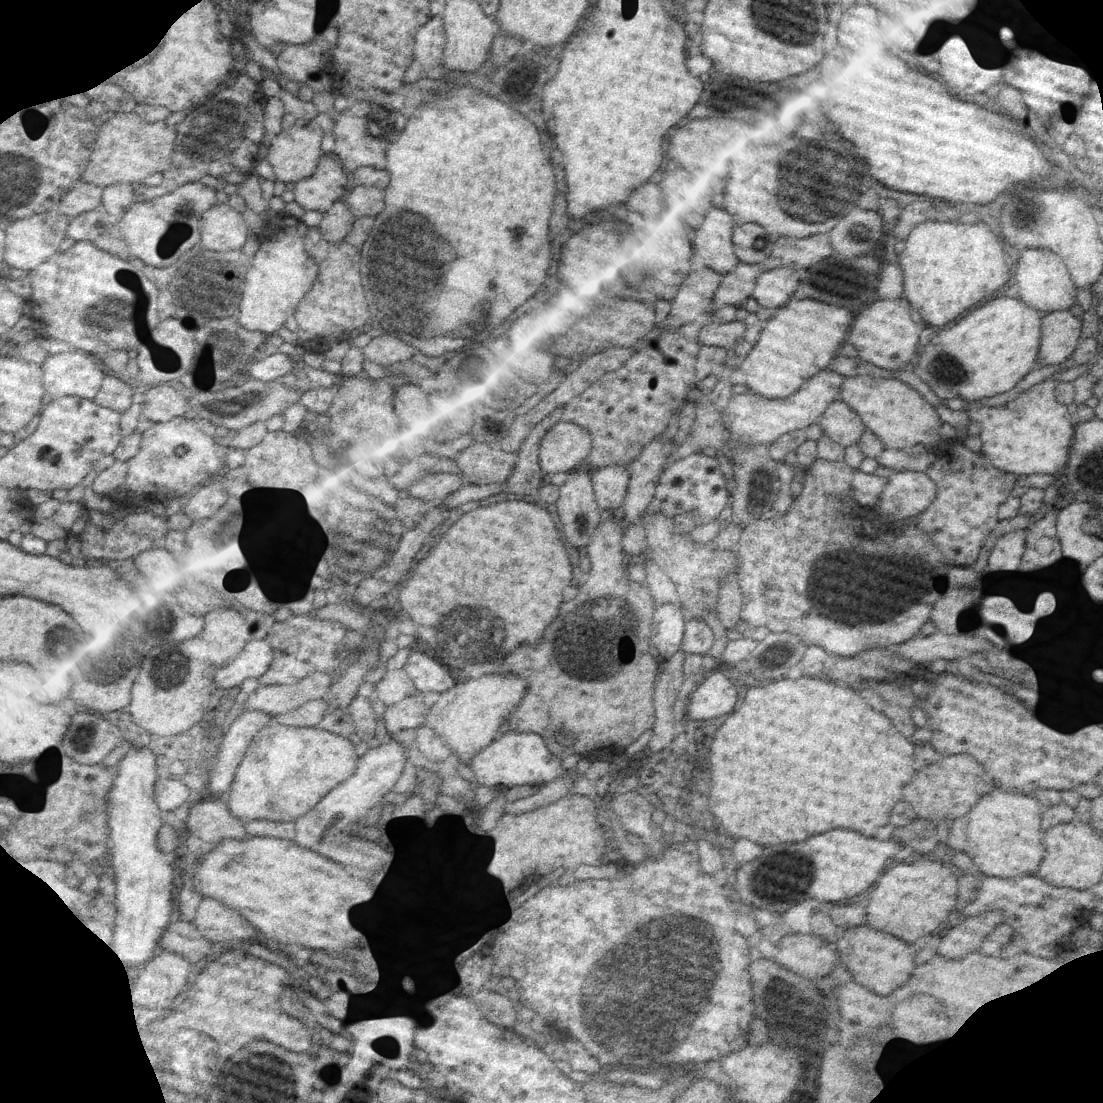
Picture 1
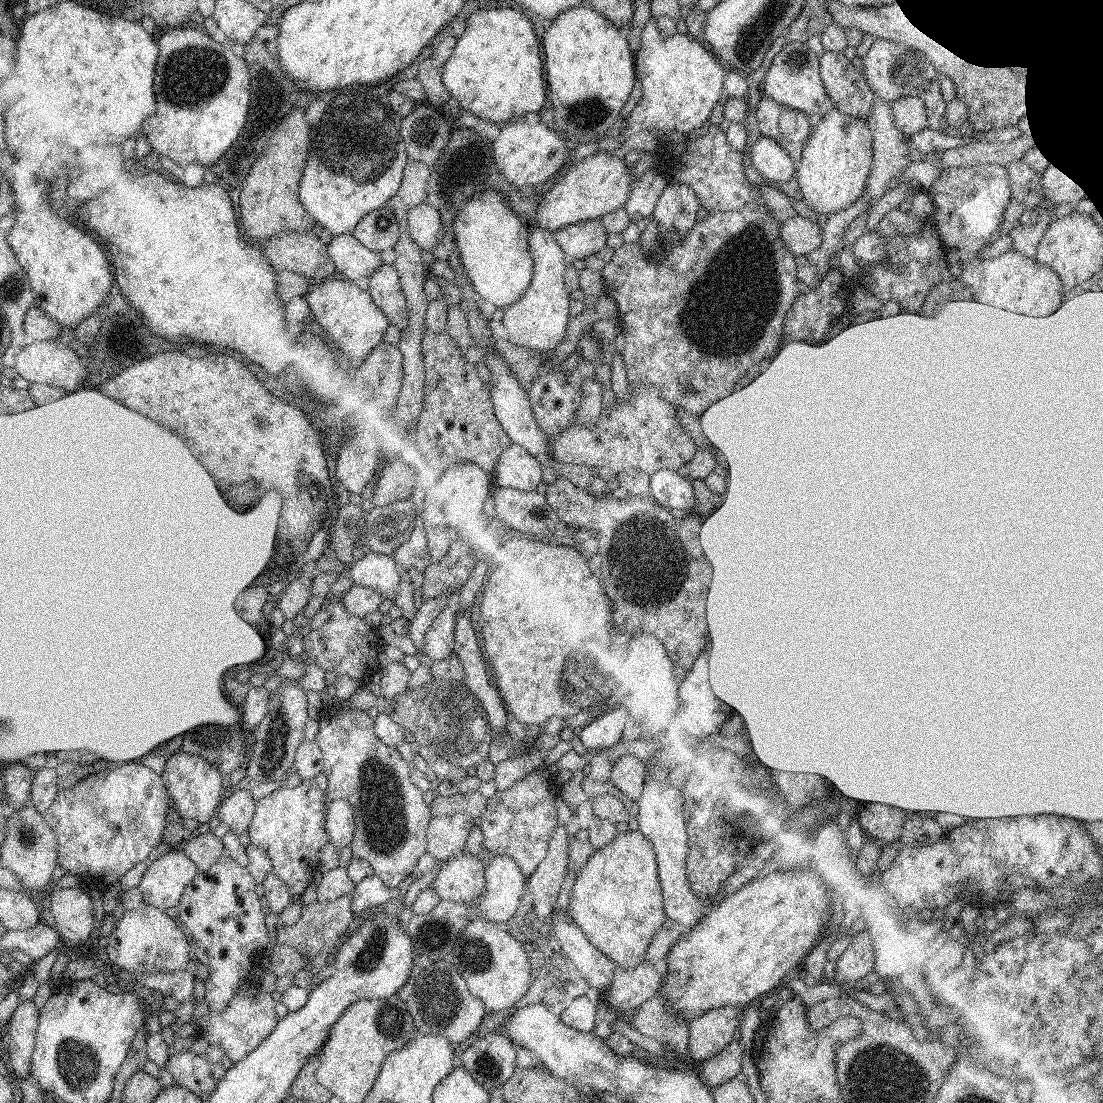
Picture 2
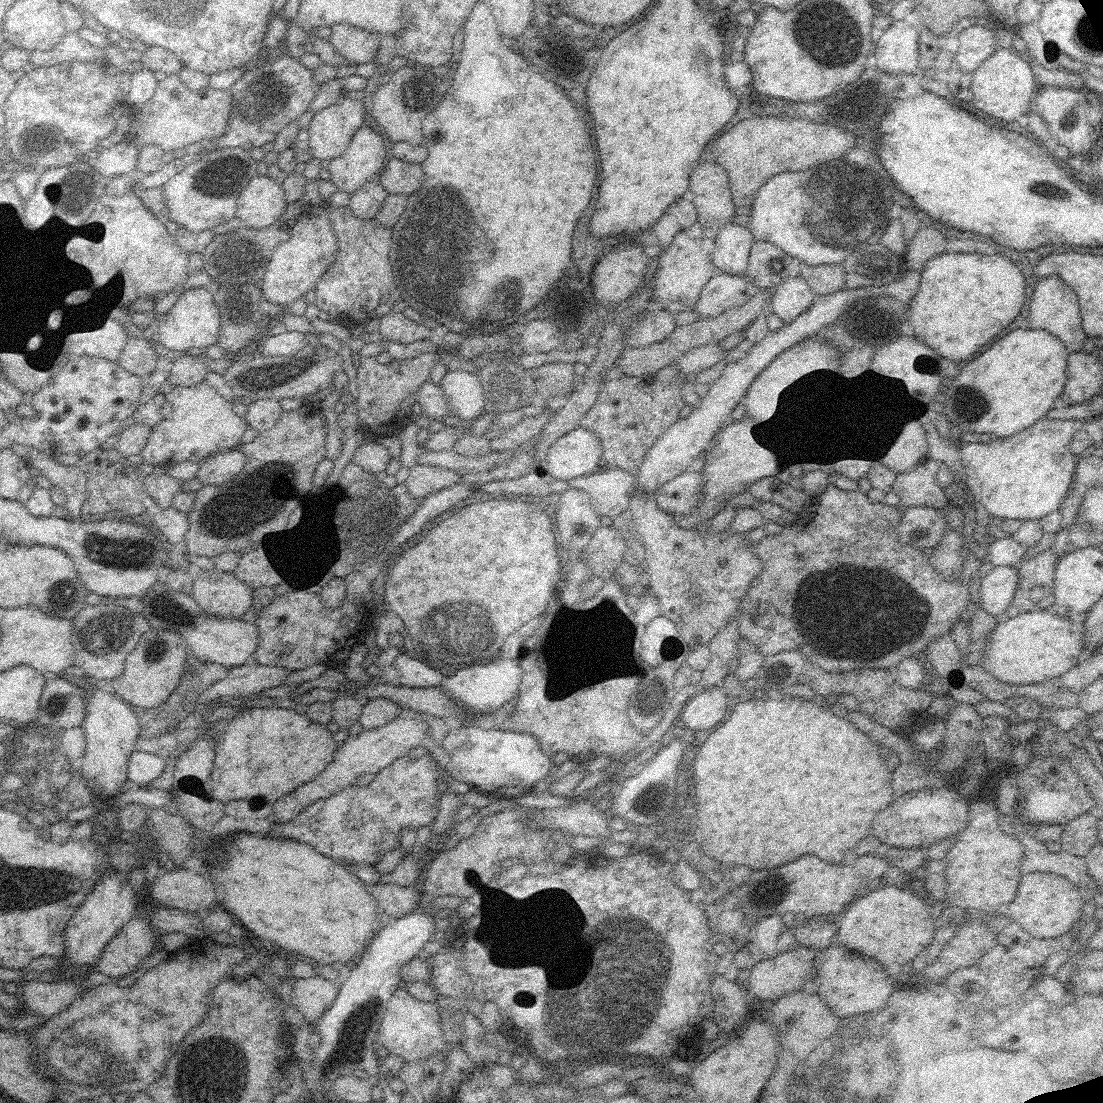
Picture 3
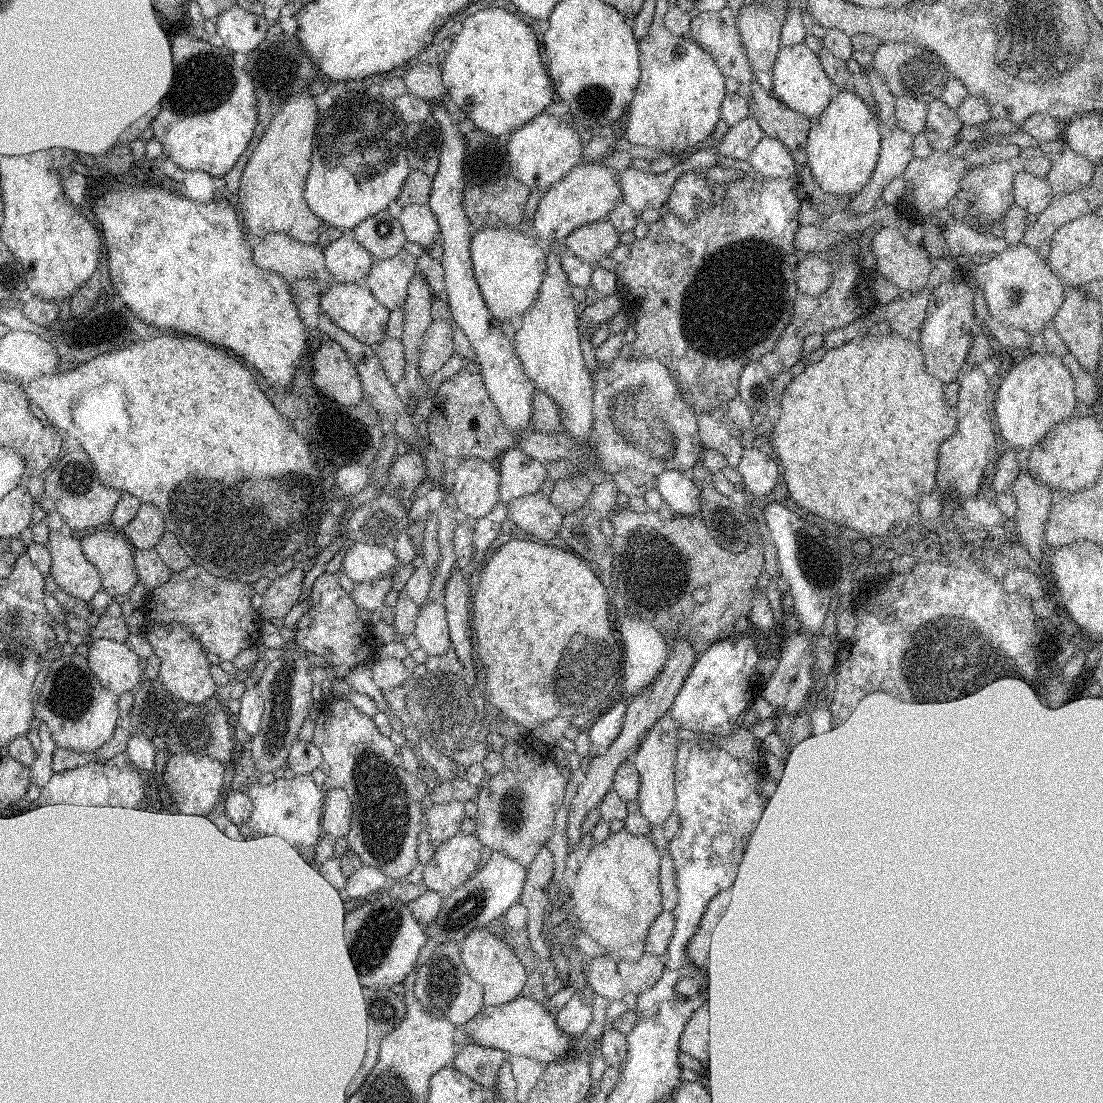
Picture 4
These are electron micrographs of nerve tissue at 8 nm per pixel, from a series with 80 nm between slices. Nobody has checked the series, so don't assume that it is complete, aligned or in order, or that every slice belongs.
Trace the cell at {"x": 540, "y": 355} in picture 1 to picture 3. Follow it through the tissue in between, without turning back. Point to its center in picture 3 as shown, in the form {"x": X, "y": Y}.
{"x": 554, "y": 379}

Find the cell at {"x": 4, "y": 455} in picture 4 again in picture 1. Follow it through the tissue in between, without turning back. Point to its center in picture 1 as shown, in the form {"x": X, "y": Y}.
{"x": 294, "y": 17}

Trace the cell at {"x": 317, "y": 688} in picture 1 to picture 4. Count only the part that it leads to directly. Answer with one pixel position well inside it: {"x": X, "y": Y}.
{"x": 535, "y": 897}

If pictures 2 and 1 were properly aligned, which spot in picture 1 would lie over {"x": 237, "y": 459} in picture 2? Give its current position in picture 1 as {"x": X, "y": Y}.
{"x": 473, "y": 231}

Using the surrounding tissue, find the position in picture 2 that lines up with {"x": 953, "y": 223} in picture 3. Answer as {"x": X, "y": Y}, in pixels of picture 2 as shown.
{"x": 419, "y": 45}

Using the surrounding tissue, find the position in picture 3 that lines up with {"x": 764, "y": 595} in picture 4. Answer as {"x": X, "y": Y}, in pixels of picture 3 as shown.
{"x": 601, "y": 763}

